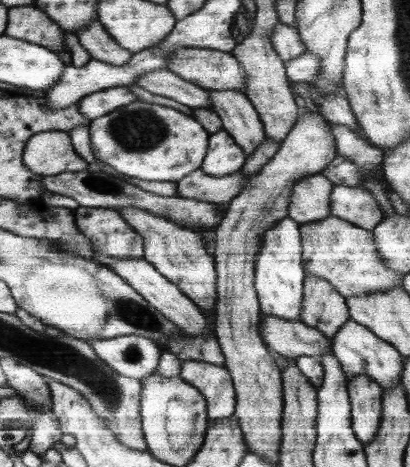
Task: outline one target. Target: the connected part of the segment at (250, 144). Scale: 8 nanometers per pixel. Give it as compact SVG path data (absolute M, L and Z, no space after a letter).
M210 91L214 99L212 111L221 119L223 130L245 151L246 159L253 157L255 148L267 139L261 115L245 93Z

